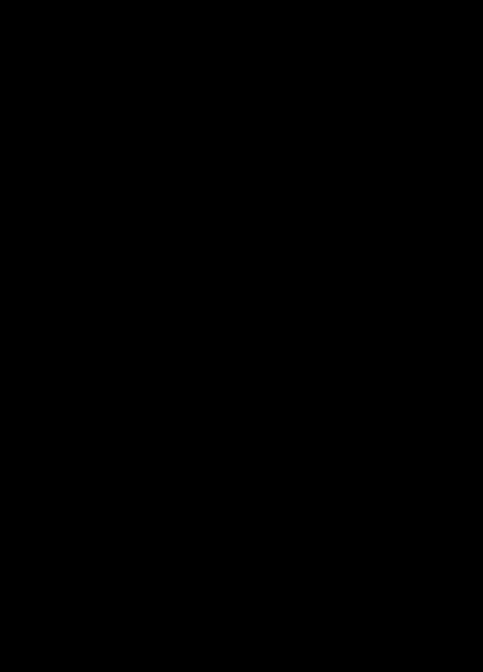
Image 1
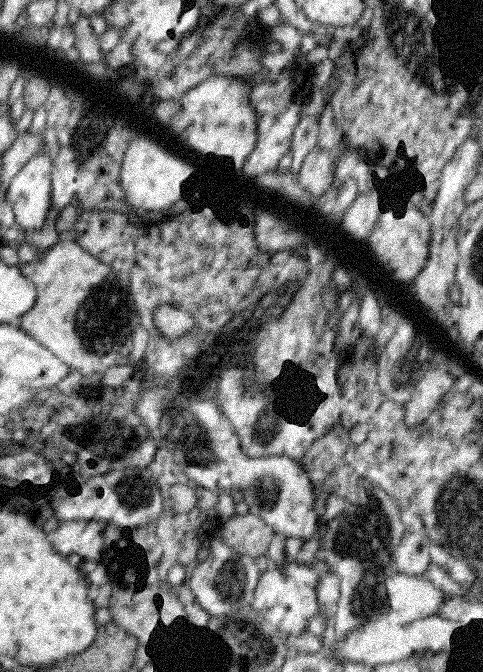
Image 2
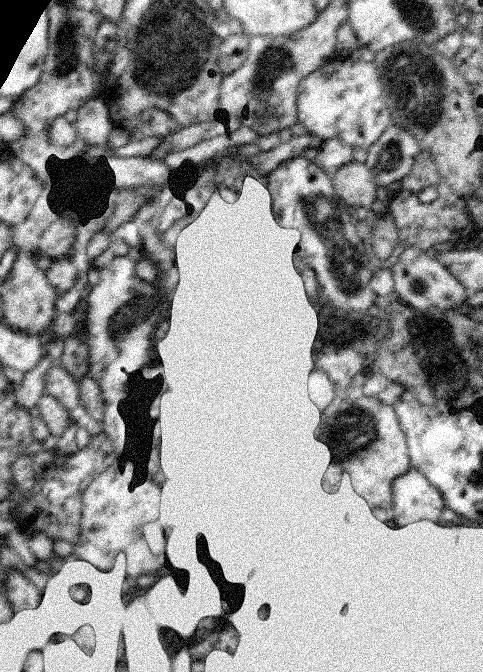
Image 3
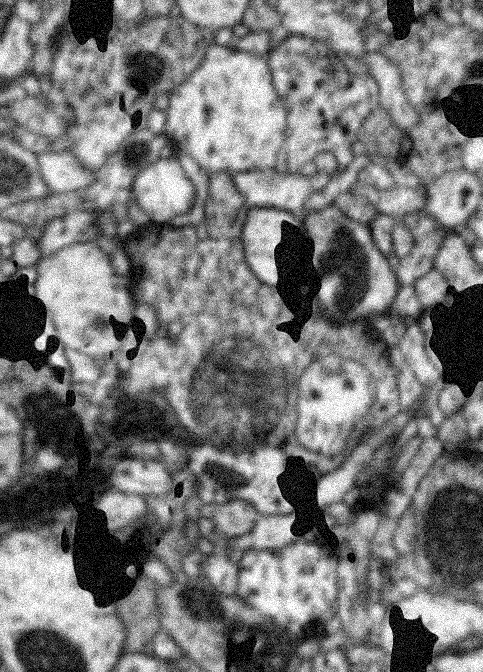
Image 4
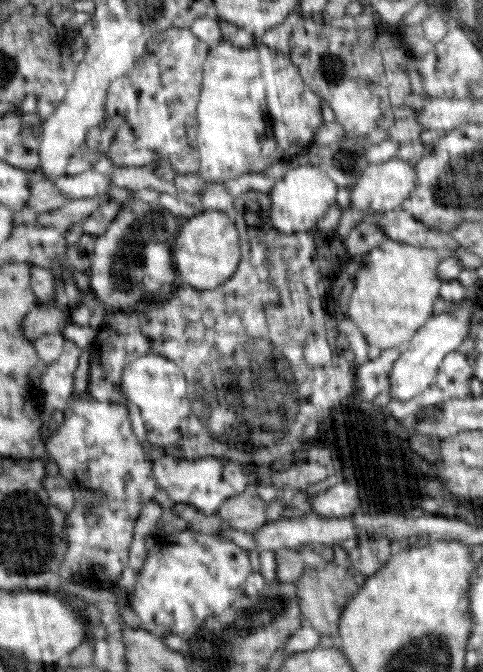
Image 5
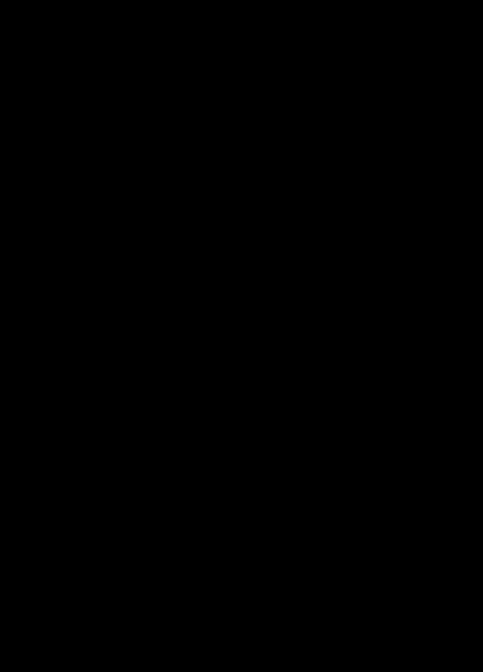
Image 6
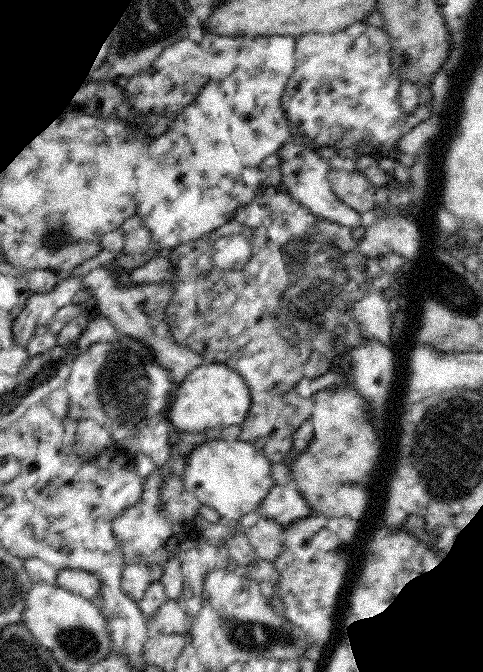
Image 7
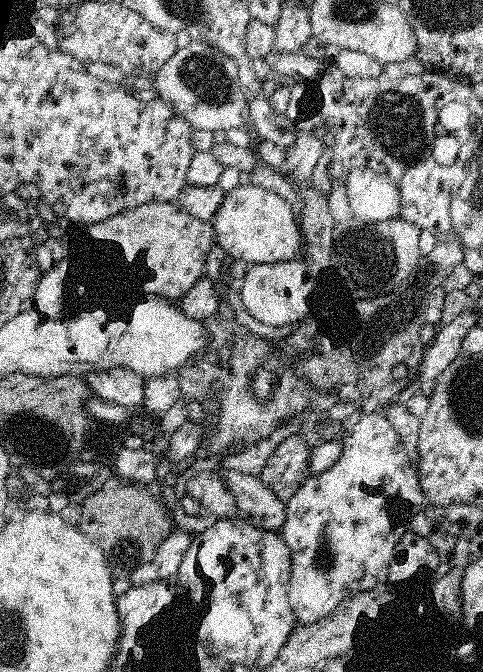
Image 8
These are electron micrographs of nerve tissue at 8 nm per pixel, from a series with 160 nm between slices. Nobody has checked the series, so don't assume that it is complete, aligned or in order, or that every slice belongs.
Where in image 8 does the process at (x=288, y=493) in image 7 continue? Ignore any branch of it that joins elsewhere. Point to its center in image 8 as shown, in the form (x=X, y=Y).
(x=203, y=203)

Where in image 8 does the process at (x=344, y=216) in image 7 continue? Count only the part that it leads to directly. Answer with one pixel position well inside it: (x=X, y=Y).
(x=257, y=504)

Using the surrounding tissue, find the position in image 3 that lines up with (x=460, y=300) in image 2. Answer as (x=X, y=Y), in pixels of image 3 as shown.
(x=17, y=238)

